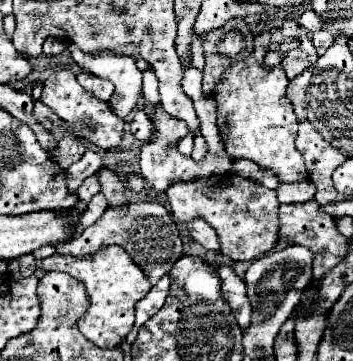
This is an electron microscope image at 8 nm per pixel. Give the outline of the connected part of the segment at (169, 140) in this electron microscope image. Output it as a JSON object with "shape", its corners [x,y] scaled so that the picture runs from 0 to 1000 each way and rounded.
{"shape":[[[450,285],[433,296],[433,335],[439,335],[439,357],[445,357],[445,385],[422,391],[399,407],[394,424],[394,463],[399,479],[411,490],[411,501],[445,524],[445,529],[473,529],[479,512],[490,512],[496,501],[535,501],[535,496],[564,496],[564,490],[592,490],[592,485],[620,485],[620,479],[649,479],[660,463],[660,440],[632,424],[632,429],[586,429],[575,446],[547,446],[541,435],[518,435],[501,418],[501,391],[535,368],[524,335],[507,335],[501,324],[484,324]]]}

